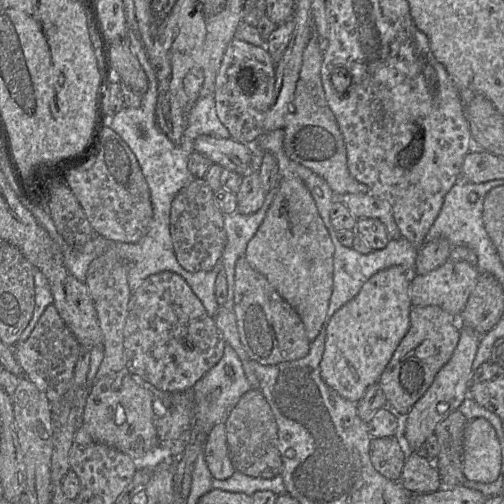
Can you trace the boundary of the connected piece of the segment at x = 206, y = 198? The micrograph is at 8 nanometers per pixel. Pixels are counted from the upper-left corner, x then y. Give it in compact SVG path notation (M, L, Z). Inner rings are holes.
M195 177L174 197L170 233L179 264L189 272L210 271L222 257L226 244L224 214L214 200L214 191L204 178Z

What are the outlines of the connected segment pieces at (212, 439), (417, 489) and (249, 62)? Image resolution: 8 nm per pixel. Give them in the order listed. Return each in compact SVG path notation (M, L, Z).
M225 423L216 424L204 444L205 460L213 478L225 480L236 471L227 445Z
M419 451L407 452L400 482L413 494L436 492L443 485L435 462Z
M233 39L226 47L215 79L216 112L230 137L242 144L256 143L273 100L275 64L267 48Z

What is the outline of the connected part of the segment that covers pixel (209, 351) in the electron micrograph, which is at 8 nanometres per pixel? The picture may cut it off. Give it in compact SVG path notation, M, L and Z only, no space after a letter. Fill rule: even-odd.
M170 271L150 275L132 291L123 335L126 370L150 384L153 391L172 393L189 392L219 362L226 344L214 319L207 314L188 283L179 274Z

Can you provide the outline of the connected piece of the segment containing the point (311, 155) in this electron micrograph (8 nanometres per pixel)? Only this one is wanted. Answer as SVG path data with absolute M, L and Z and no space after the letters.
M315 26L314 29L311 30L311 35L309 38L309 41L305 47L305 50L303 52L303 56L302 56L302 65L301 65L301 70L300 70L300 74L299 74L299 79L296 83L296 88L295 88L295 92L294 92L294 97L291 103L291 108L289 113L286 115L285 117L285 125L284 125L284 141L283 141L283 147L284 147L284 151L286 153L286 155L294 162L297 162L303 166L305 166L306 168L310 169L311 171L313 171L314 173L316 173L317 175L321 176L330 186L331 190L333 191L333 193L335 194L336 197L344 195L344 194L365 194L365 193L369 193L369 188L367 185L357 181L349 172L348 170L348 166L347 166L347 152L346 152L346 146L345 146L345 142L344 142L344 138L343 135L339 129L339 126L337 124L336 118L333 114L333 112L331 111L326 97L325 97L325 92L323 89L323 85L322 85L322 81L321 81L321 65L322 65L322 61L323 61L323 46L321 45L320 41L319 41L319 37L318 34L315 30Z

